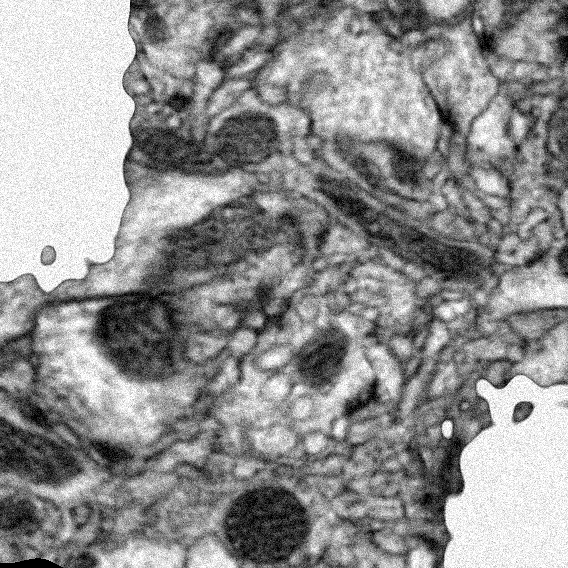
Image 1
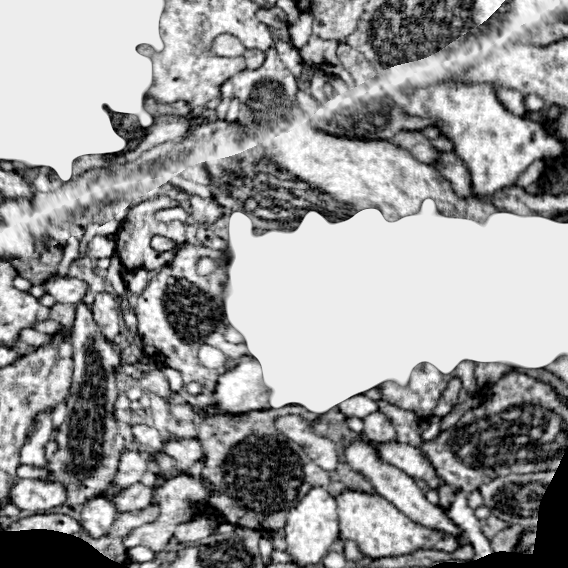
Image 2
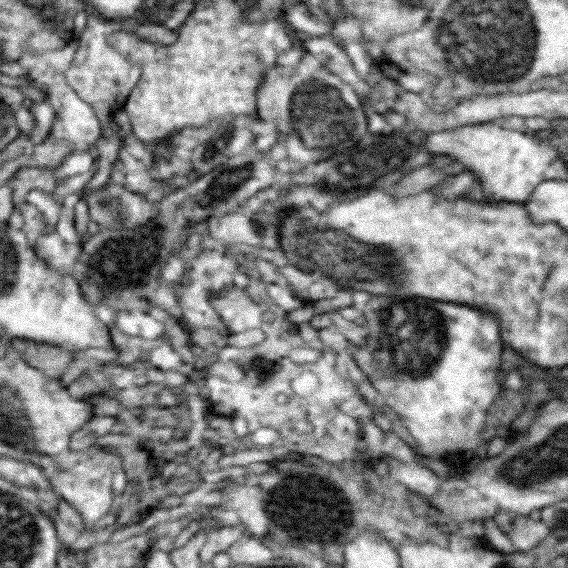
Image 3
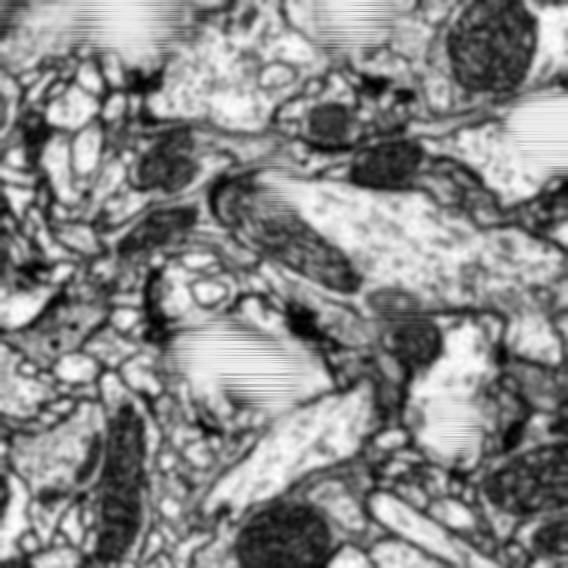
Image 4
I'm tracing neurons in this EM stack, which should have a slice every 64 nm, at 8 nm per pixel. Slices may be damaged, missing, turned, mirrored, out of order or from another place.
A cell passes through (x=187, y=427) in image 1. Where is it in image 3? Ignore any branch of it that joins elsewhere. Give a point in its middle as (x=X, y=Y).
(x=356, y=408)

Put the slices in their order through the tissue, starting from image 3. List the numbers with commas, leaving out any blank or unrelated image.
3, 1, 2, 4

